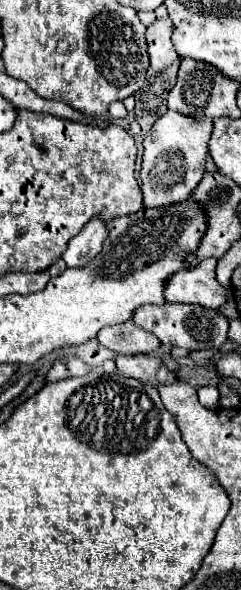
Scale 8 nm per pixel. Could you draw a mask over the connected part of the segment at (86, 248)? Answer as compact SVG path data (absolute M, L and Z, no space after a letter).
M90 219L88 225L84 227L84 231L68 243L68 249L62 255L62 259L70 267L82 267L84 263L92 261L100 253L104 237L108 237L106 221L104 219L94 219L94 221Z

